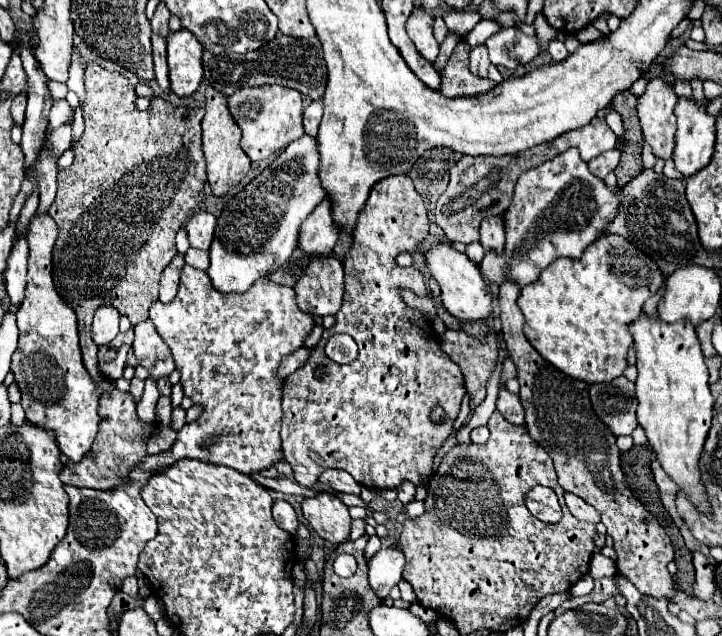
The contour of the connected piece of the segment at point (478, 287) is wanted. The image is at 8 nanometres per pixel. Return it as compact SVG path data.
M434 243L428 251L422 251L422 259L426 263L428 273L442 289L442 303L444 307L462 321L478 321L486 319L492 313L492 295L488 283L478 271L478 265L468 259L468 255L456 251L452 243Z

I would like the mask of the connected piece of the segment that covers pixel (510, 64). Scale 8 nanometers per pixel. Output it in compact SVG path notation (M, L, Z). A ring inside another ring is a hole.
M516 27L494 33L486 39L486 47L490 53L490 61L494 65L504 65L508 69L526 65L528 61L542 53L540 43L534 37L526 37Z

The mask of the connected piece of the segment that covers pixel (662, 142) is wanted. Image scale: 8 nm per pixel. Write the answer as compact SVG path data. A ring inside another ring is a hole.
M652 79L646 91L638 97L638 117L644 133L644 141L652 147L656 157L668 159L674 149L676 115L674 107L678 95L672 83L664 79Z

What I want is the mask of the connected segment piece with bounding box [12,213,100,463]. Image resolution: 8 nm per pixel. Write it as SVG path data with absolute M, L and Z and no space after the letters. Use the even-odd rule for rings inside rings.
M48 213L34 215L28 225L28 285L26 297L16 319L20 343L12 357L12 371L22 391L22 407L26 419L38 427L56 433L58 449L74 463L78 463L92 447L98 433L98 401L100 391L88 377L78 345L76 315L54 289L52 283L52 247L58 237L58 227Z

